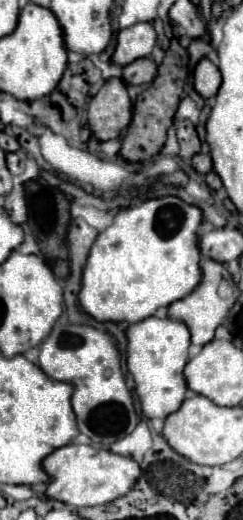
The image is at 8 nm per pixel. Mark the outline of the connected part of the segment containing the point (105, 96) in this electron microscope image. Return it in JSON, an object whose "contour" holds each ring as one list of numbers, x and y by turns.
{"contour":[[109,78,89,102,89,126,97,140,119,138,131,124,133,104,123,78]]}

